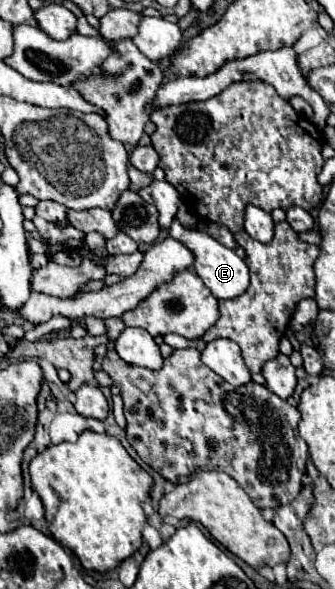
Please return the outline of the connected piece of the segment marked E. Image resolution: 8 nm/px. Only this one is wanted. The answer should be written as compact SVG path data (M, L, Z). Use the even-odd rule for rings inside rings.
M174 217L174 223L170 227L170 237L174 237L180 243L184 243L192 251L192 255L194 255L192 269L204 281L204 285L212 291L212 295L216 299L232 299L232 297L238 297L238 295L242 295L246 291L248 279L250 279L246 263L232 249L224 247L214 237L210 237L204 229L200 229L198 225L192 225L192 227L182 225L178 221L178 217Z

